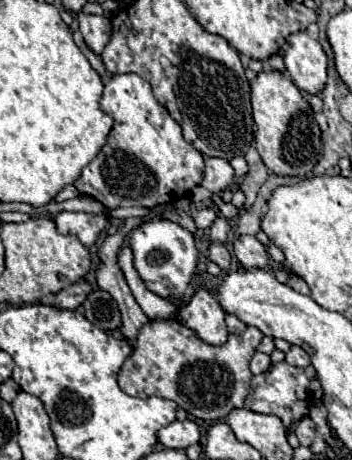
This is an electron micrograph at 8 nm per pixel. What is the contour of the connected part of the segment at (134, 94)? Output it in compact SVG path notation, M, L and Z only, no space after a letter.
M135 73L113 75L103 87L101 109L111 115L115 123L99 155L87 167L83 167L79 179L73 183L81 195L93 197L111 209L155 207L159 203L171 203L173 199L185 197L195 185L199 185L199 179L203 175L203 155L183 139L179 123L175 123L167 109L153 97L151 85L145 79Z

